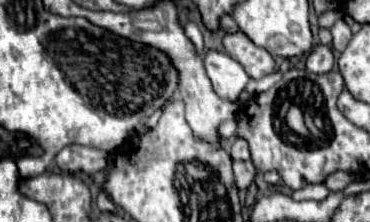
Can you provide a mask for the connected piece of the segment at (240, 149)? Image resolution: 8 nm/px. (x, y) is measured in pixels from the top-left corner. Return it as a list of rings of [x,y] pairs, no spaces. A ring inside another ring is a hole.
[[[236,139],[230,147],[230,157],[232,159],[250,159],[250,153],[248,153],[248,145],[244,145],[244,141]]]

